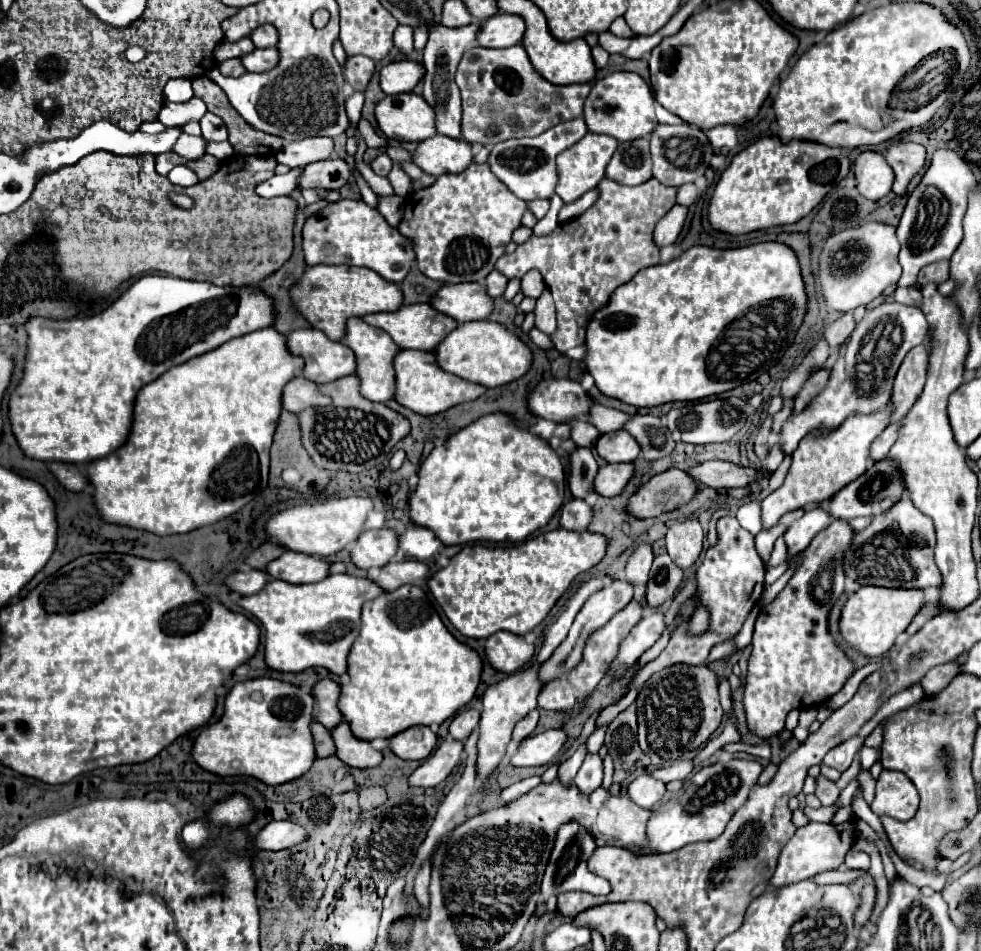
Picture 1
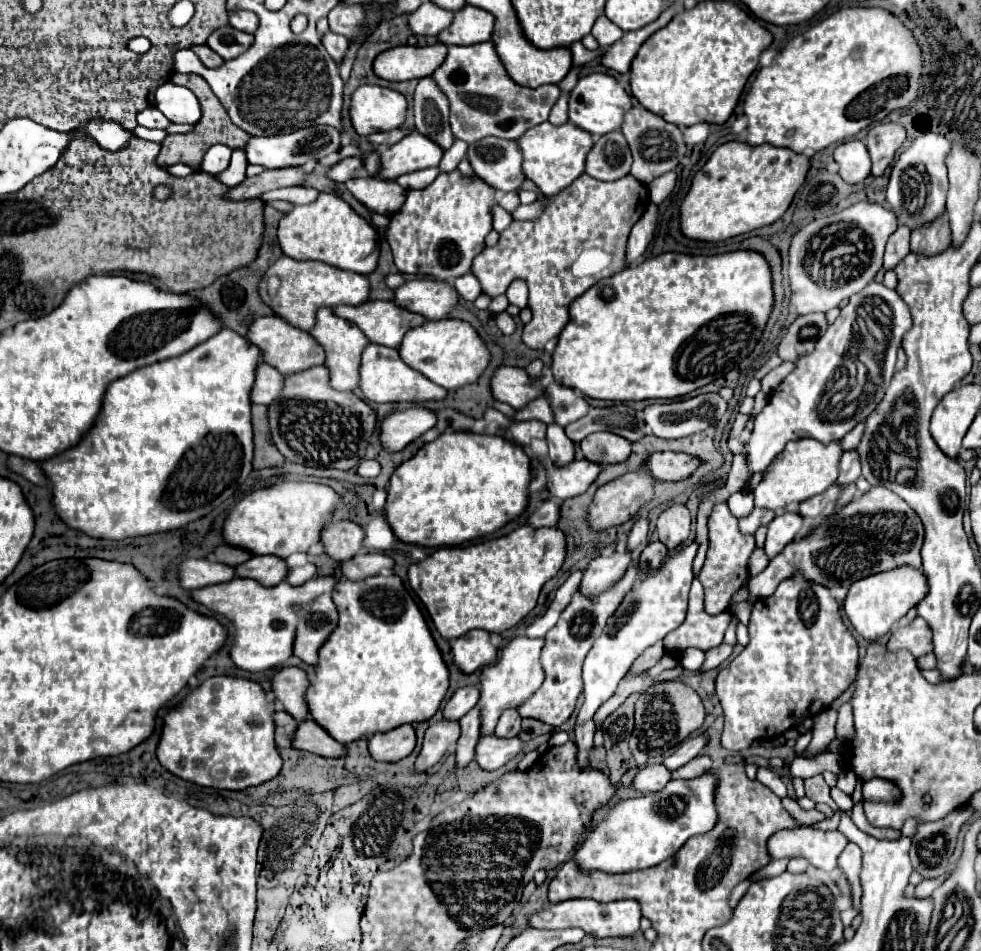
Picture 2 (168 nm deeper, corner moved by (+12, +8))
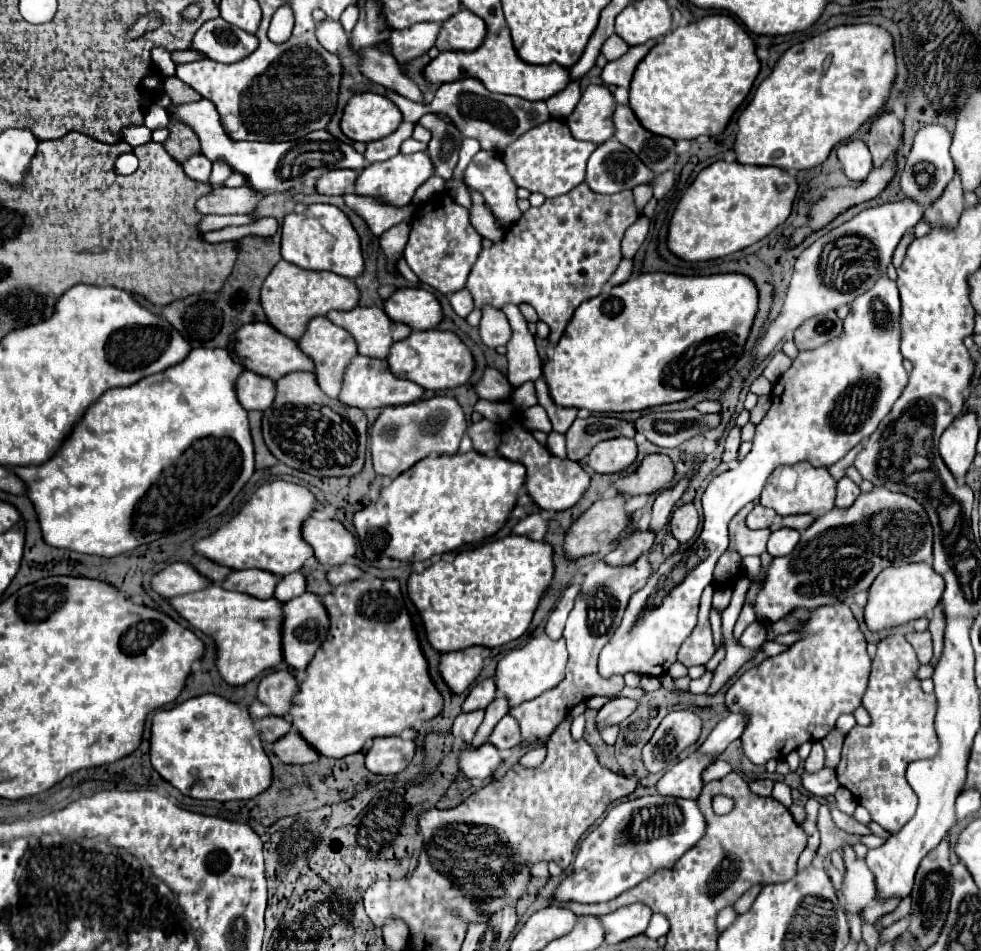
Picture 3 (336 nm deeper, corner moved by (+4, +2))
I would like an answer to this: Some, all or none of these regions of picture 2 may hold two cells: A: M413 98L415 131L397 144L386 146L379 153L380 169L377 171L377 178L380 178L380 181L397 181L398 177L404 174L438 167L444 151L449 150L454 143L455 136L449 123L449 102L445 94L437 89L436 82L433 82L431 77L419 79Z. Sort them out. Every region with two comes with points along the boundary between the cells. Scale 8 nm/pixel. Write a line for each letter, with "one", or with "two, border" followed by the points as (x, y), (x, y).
A: two, border (415, 131), (417, 130), (422, 133), (443, 151)

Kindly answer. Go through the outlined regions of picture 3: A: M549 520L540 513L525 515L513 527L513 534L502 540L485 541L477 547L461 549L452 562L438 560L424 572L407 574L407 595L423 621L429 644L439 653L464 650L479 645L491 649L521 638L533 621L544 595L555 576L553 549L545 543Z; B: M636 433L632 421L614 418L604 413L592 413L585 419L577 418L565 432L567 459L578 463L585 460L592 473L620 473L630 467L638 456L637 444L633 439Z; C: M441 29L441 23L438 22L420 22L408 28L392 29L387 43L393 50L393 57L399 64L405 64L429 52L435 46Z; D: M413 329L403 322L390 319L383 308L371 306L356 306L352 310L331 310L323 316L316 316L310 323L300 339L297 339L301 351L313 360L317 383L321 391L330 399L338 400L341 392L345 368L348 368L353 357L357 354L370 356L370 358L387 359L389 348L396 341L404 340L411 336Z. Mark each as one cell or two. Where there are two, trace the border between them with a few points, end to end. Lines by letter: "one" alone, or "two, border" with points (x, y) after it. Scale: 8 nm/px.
A: two, border (513, 533), (532, 539), (544, 540)
B: two, border (632, 439), (618, 436), (600, 440), (585, 455), (585, 459)
C: one
D: two, border (324, 315), (352, 336), (356, 349), (359, 352)

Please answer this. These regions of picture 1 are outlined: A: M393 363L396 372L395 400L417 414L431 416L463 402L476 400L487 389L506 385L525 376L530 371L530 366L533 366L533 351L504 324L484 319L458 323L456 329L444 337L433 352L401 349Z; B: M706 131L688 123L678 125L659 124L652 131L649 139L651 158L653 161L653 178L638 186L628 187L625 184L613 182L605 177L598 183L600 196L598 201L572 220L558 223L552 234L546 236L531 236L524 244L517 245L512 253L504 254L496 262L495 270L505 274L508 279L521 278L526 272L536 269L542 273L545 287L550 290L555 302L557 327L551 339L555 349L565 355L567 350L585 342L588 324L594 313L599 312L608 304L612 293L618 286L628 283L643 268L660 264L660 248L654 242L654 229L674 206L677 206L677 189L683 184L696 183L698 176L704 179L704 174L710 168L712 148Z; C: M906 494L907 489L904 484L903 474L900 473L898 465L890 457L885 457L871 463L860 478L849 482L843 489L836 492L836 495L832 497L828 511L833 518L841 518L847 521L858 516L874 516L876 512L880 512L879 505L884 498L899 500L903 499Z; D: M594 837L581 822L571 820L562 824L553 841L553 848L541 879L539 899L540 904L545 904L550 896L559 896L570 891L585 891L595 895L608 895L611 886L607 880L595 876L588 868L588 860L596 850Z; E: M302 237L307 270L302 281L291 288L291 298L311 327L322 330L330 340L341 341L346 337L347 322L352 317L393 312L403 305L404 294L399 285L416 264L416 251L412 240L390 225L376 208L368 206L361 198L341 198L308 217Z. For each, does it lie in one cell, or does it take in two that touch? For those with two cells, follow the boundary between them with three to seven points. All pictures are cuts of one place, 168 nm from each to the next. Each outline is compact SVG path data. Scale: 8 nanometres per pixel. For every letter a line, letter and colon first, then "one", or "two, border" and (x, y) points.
A: two, border (434, 351), (437, 363), (444, 370), (455, 373), (470, 381), (483, 384), (487, 388)
B: two, border (653, 177), (665, 185), (677, 188)
C: one
D: one
E: two, border (307, 267), (319, 263), (364, 266), (373, 269), (384, 278), (398, 285)

